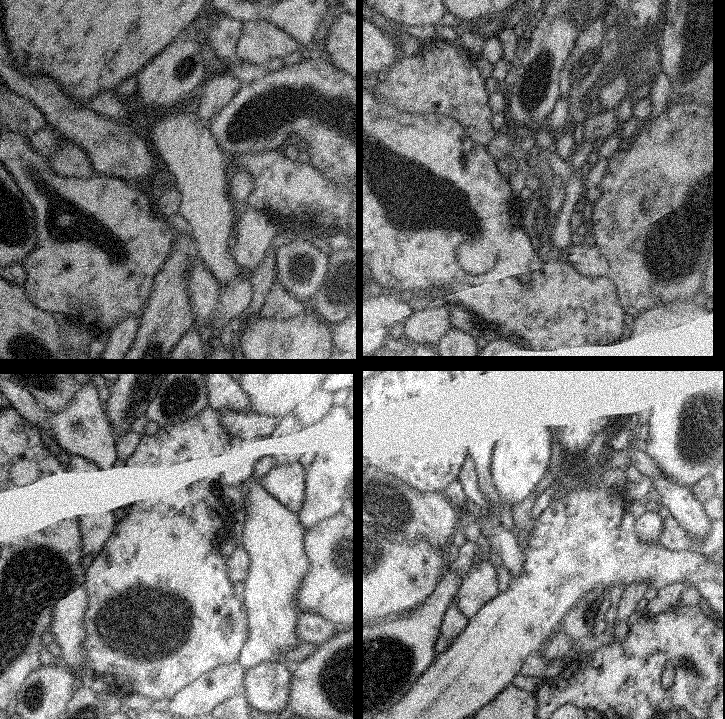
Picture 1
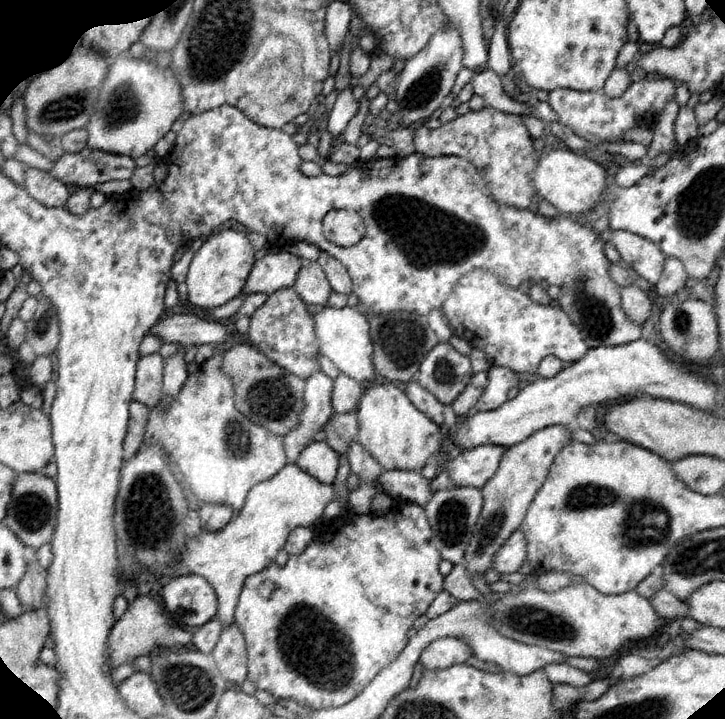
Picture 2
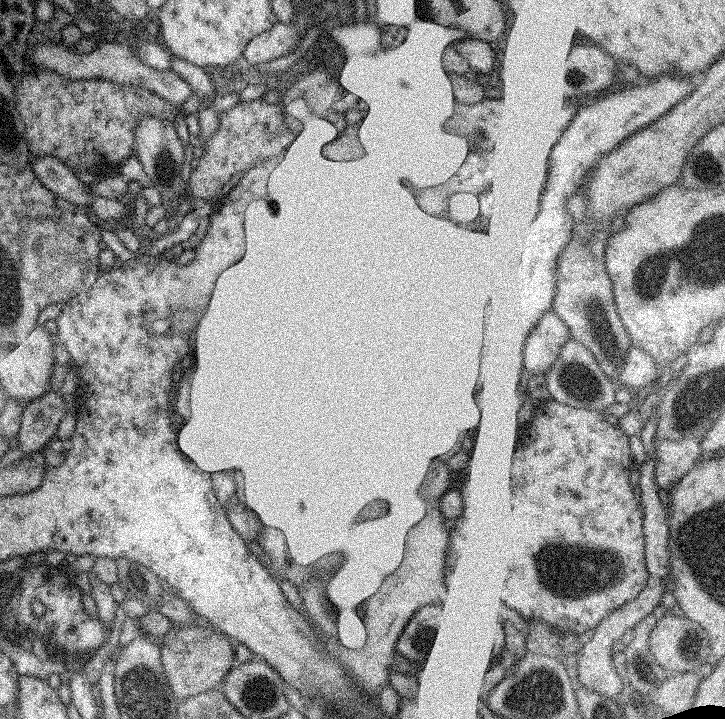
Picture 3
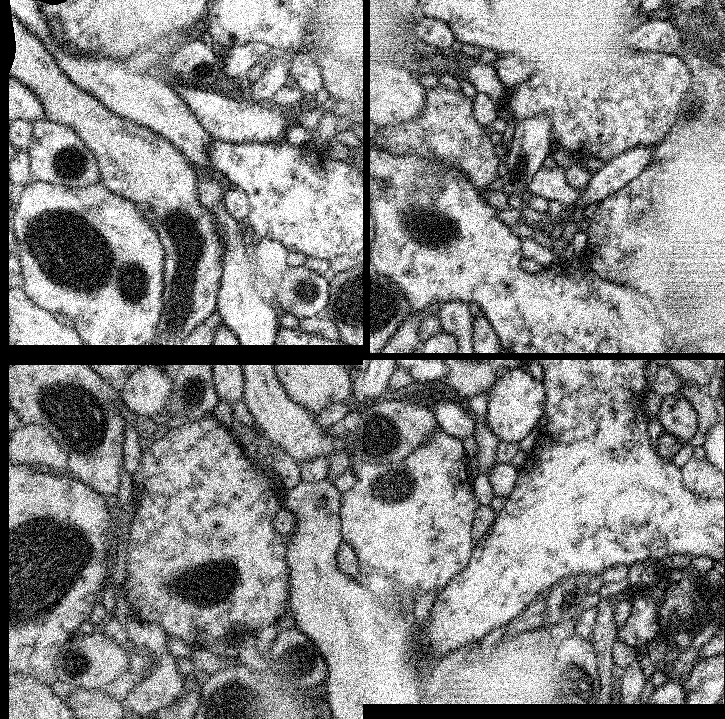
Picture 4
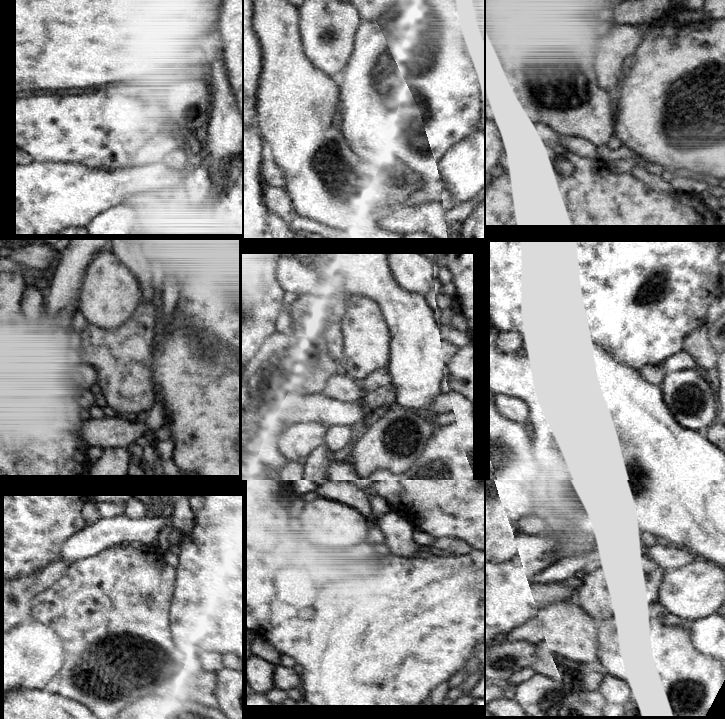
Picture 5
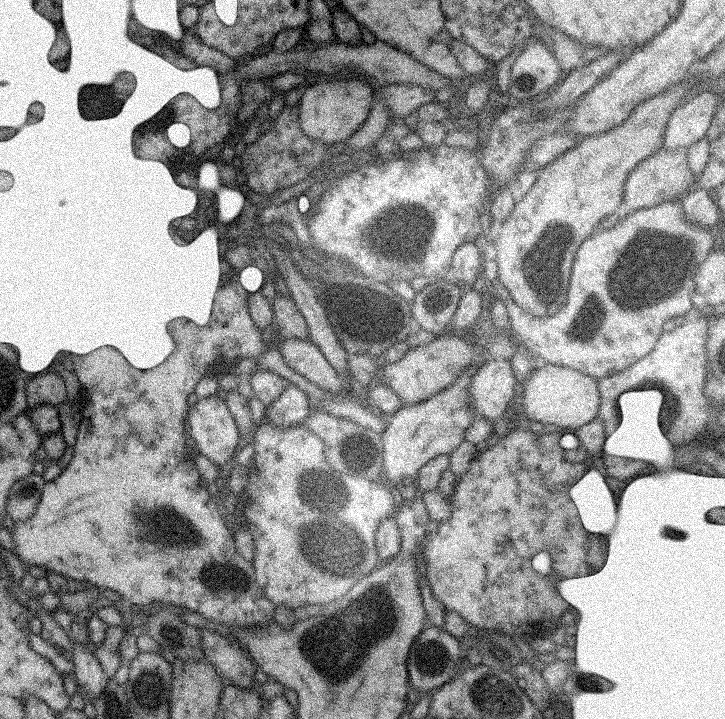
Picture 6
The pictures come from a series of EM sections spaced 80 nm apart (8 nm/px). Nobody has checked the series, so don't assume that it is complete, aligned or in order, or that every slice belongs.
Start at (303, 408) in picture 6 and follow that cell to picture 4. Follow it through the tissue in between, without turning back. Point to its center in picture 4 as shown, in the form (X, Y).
(451, 418)

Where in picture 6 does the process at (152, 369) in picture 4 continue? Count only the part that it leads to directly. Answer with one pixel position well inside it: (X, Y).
(557, 396)

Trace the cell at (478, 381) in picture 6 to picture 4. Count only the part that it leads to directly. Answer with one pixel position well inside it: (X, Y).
(227, 378)

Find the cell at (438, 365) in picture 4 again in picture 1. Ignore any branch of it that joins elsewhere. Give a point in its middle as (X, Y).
(373, 323)

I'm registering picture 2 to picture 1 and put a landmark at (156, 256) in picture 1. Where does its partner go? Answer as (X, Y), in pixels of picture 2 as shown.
(558, 469)

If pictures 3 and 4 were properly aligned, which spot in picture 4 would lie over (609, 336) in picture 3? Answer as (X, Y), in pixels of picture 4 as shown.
(163, 330)

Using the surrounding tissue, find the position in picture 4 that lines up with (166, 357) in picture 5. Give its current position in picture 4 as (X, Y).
(423, 182)

